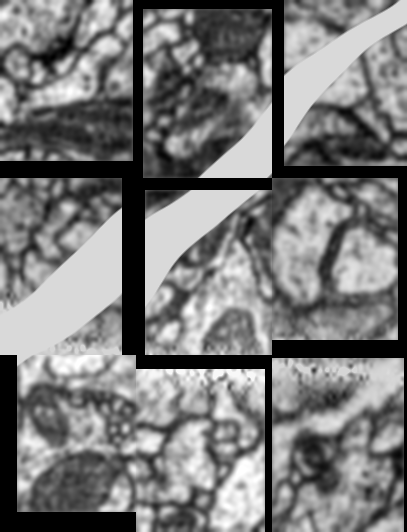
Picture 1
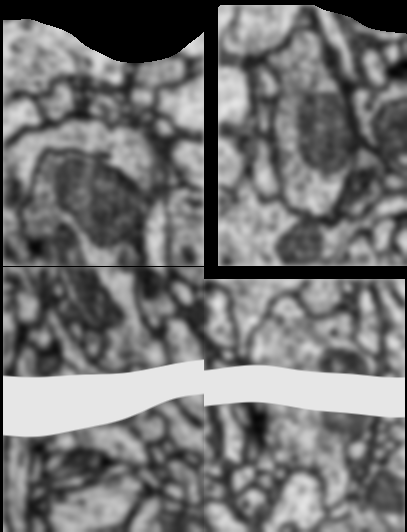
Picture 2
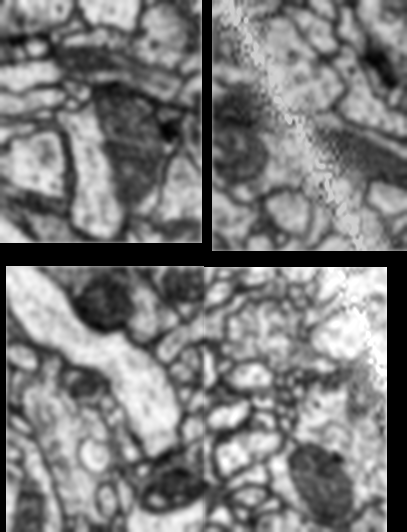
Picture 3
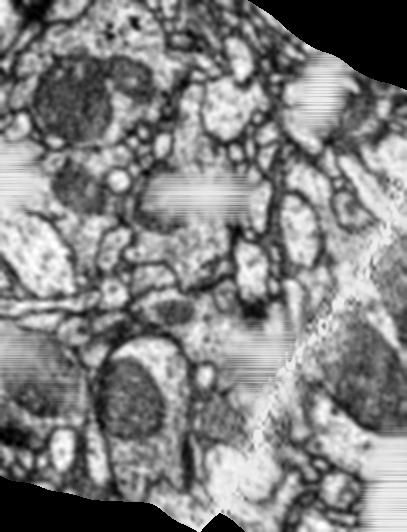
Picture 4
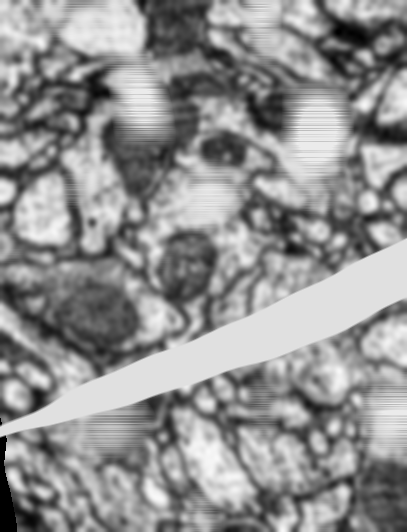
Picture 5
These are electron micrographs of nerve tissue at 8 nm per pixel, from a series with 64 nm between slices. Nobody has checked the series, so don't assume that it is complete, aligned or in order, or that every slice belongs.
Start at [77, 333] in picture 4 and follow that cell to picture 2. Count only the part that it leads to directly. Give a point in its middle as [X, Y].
[394, 182]

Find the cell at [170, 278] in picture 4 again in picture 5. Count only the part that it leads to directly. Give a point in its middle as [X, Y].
[224, 316]

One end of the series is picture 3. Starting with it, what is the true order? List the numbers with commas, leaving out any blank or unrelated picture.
3, 1, 5, 2, 4

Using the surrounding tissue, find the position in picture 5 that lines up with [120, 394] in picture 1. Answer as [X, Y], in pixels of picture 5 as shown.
[351, 383]

